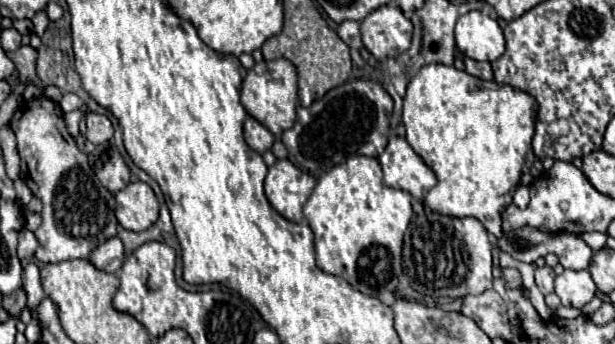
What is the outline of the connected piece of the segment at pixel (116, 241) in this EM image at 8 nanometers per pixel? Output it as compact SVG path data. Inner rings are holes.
M110 238L108 242L100 244L92 252L90 260L94 262L96 268L100 268L104 272L112 272L112 274L118 272L124 264L124 246L122 246L120 238Z

